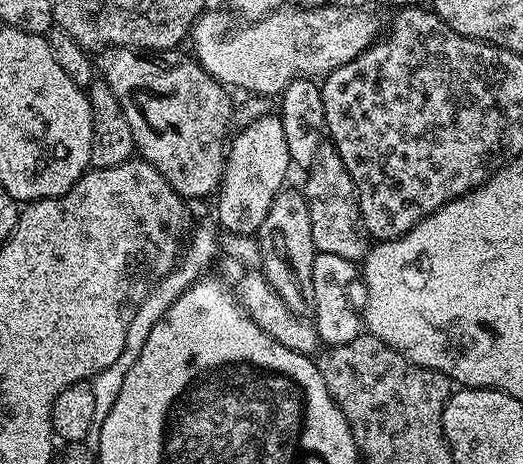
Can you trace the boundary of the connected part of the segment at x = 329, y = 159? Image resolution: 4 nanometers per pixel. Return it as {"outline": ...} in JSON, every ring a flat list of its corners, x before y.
{"outline":[[326,140,318,147,316,160,312,160,307,174,310,175,306,178,304,193,308,216,312,216,312,244,315,251,344,256,344,260,361,263,370,253,372,239,366,231,352,176,348,176,348,168,344,168,344,160,340,160,340,152,333,142]]}

